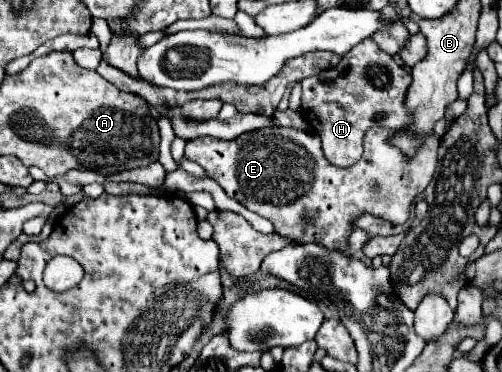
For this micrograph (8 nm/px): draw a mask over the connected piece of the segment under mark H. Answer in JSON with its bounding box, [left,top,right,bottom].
[301,40,413,168]

